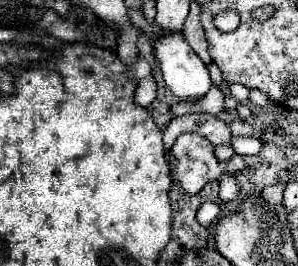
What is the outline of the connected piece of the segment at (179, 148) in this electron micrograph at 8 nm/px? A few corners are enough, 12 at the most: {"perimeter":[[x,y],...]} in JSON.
{"perimeter":[[180,134],[172,146],[174,174],[186,194],[196,194],[222,172],[246,168],[214,156],[200,134]]}

